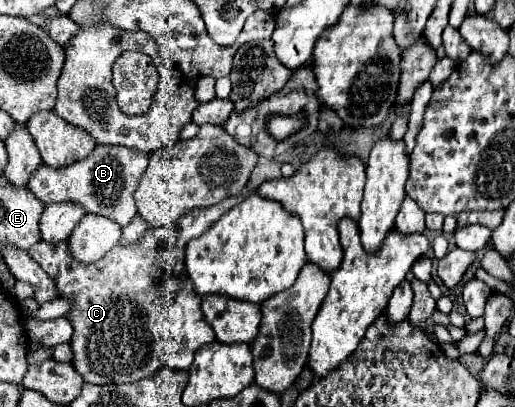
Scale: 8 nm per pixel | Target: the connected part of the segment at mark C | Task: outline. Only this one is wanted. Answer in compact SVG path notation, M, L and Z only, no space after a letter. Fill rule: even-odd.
M244 195L228 197L226 201L220 201L218 205L210 205L206 209L192 209L190 213L180 217L178 223L172 227L148 227L146 233L138 241L134 241L130 245L116 245L98 263L86 265L86 263L76 261L72 257L66 241L62 241L62 243L40 241L40 243L32 245L32 249L28 249L30 257L56 283L56 297L72 301L72 309L66 313L66 319L74 327L74 335L70 341L72 353L74 353L72 365L82 375L82 379L86 383L94 383L94 385L130 383L130 381L138 381L138 379L152 375L160 367L188 369L192 365L194 351L198 347L202 347L204 343L214 341L214 331L208 325L208 321L200 309L202 295L194 293L186 275L178 273L170 265L170 261L184 261L186 241L190 241L198 233L204 233L206 225L218 221L216 217L222 217L222 213L226 213L226 209L234 207L236 201L240 201L242 197Z

